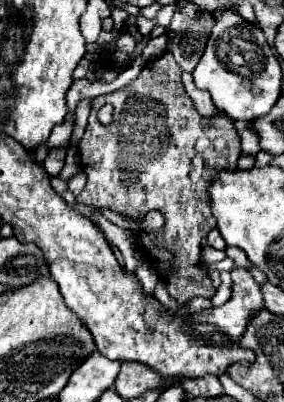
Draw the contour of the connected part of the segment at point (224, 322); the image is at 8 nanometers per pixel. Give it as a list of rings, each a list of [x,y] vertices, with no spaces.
[[[234,266],[230,274],[234,278],[232,298],[218,308],[194,312],[190,314],[190,318],[194,318],[194,322],[206,322],[218,326],[226,334],[226,338],[230,338],[230,342],[238,342],[248,324],[248,318],[258,308],[262,308],[264,302],[260,286],[254,282],[254,278],[246,268]]]

